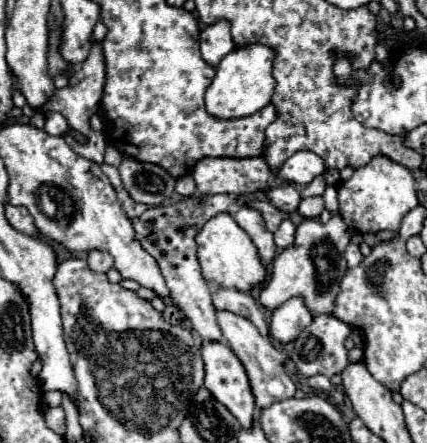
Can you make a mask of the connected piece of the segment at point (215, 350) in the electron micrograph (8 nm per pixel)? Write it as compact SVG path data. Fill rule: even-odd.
M206 341L202 345L202 359L204 359L204 367L206 367L206 379L204 379L204 387L222 403L226 405L232 415L240 421L242 427L252 427L254 421L254 409L256 409L256 399L252 399L252 389L248 387L248 375L244 371L244 365L240 363L240 359L234 355L234 351L224 345L224 343L210 343Z

